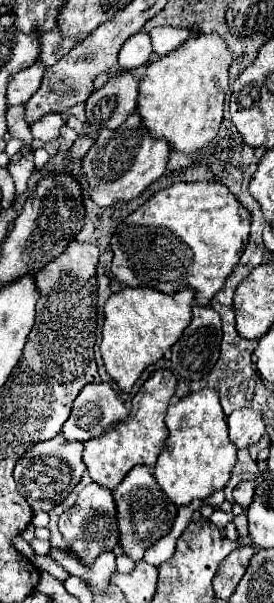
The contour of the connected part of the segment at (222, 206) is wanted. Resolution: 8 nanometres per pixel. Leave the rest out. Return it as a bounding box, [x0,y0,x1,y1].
[111,181,251,305]

